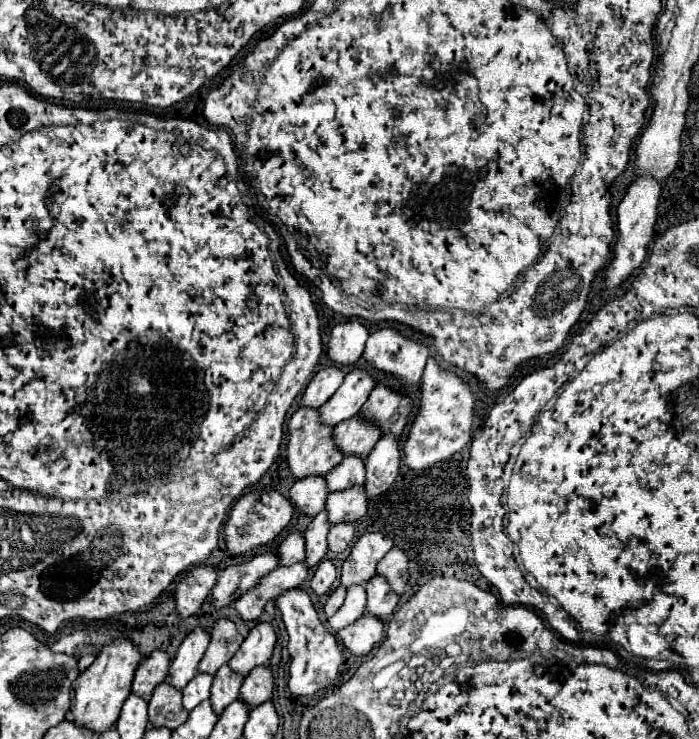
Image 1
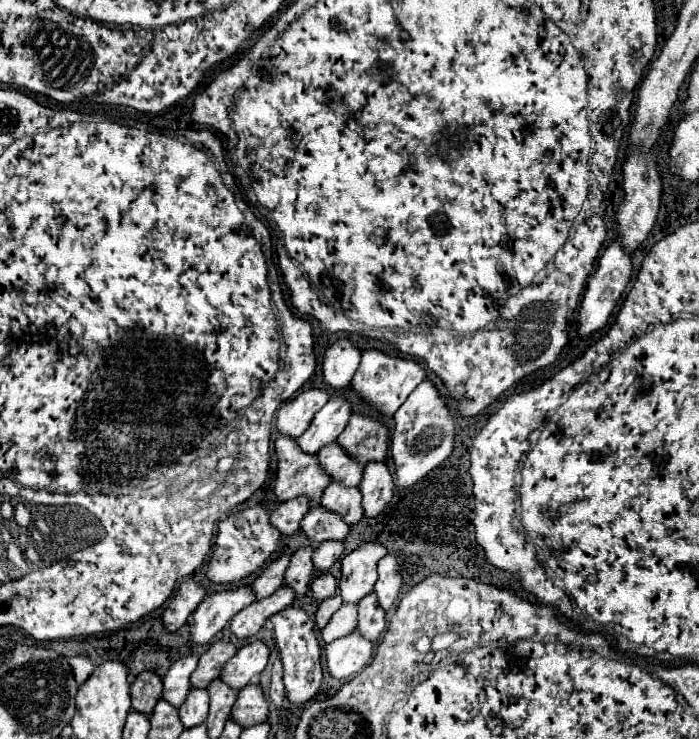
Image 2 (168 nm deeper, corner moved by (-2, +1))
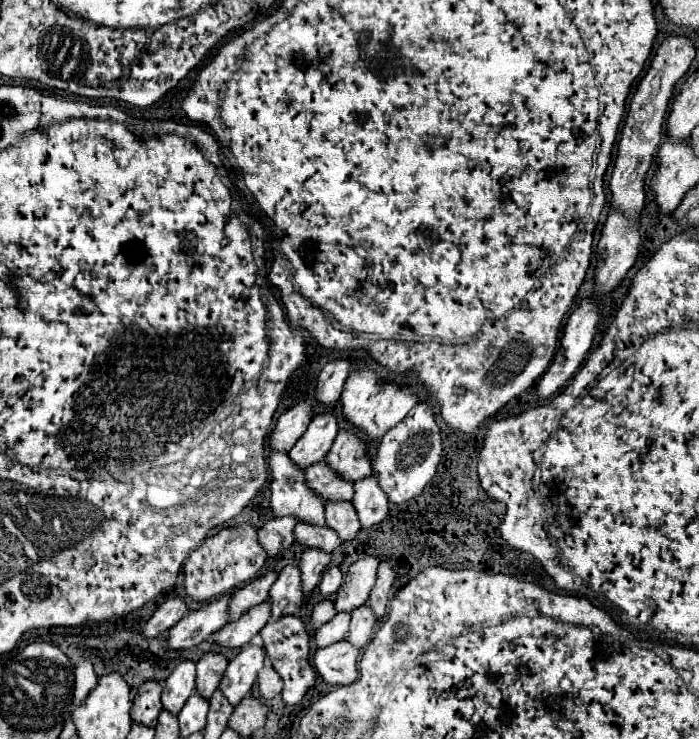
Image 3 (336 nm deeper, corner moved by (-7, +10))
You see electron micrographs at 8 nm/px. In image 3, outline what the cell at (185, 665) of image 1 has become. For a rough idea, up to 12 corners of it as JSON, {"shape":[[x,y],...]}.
{"shape":[[180,662],[164,682],[162,704],[174,716],[194,692],[196,664]]}

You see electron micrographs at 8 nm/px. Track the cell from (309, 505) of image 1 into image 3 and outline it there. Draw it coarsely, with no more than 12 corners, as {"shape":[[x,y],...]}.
{"shape":[[272,518],[258,530],[268,558],[292,546],[296,520]]}

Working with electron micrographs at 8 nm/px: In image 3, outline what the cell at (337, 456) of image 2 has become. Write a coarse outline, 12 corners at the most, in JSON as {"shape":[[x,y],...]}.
{"shape":[[322,460],[304,472],[324,502],[350,500],[352,484]]}

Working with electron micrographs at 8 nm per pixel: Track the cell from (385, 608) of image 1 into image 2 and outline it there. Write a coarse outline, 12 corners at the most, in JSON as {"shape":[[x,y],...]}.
{"shape":[[377,595],[359,603],[357,631],[377,641],[385,629],[385,611]]}

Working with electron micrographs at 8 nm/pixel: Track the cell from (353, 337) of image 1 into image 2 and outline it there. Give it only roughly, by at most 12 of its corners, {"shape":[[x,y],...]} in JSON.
{"shape":[[335,341],[323,359],[323,381],[331,389],[351,383],[361,349]]}

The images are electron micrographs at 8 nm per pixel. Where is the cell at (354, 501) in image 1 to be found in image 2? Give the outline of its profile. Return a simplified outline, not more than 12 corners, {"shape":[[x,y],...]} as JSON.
{"shape":[[311,505],[301,531],[313,543],[343,541],[351,525],[323,505]]}

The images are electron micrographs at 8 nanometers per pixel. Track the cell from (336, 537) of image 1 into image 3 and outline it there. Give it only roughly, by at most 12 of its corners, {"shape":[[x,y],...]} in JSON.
{"shape":[[308,550],[300,568],[306,600],[320,582],[330,554]]}

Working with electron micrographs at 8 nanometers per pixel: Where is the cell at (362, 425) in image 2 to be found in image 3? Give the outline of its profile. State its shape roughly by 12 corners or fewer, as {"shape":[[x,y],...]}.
{"shape":[[338,432],[326,464],[348,482],[370,476],[366,442]]}

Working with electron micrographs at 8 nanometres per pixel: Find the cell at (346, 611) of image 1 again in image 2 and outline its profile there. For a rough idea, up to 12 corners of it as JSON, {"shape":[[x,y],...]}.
{"shape":[[357,605],[341,609],[321,629],[331,643],[357,629]]}

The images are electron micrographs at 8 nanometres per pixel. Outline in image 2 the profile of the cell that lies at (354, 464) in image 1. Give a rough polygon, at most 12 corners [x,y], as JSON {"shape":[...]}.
{"shape":[[333,481],[321,505],[351,525],[363,517],[359,487]]}

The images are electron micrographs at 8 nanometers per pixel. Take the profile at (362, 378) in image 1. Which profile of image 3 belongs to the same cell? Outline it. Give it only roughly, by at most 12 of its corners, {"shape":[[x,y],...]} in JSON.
{"shape":[[330,412],[312,418],[288,452],[306,470],[330,450],[338,424]]}

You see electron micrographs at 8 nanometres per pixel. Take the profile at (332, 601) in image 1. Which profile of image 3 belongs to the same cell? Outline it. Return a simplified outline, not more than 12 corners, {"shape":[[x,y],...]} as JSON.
{"shape":[[320,600],[312,610],[314,630],[330,622],[336,610],[332,600]]}

